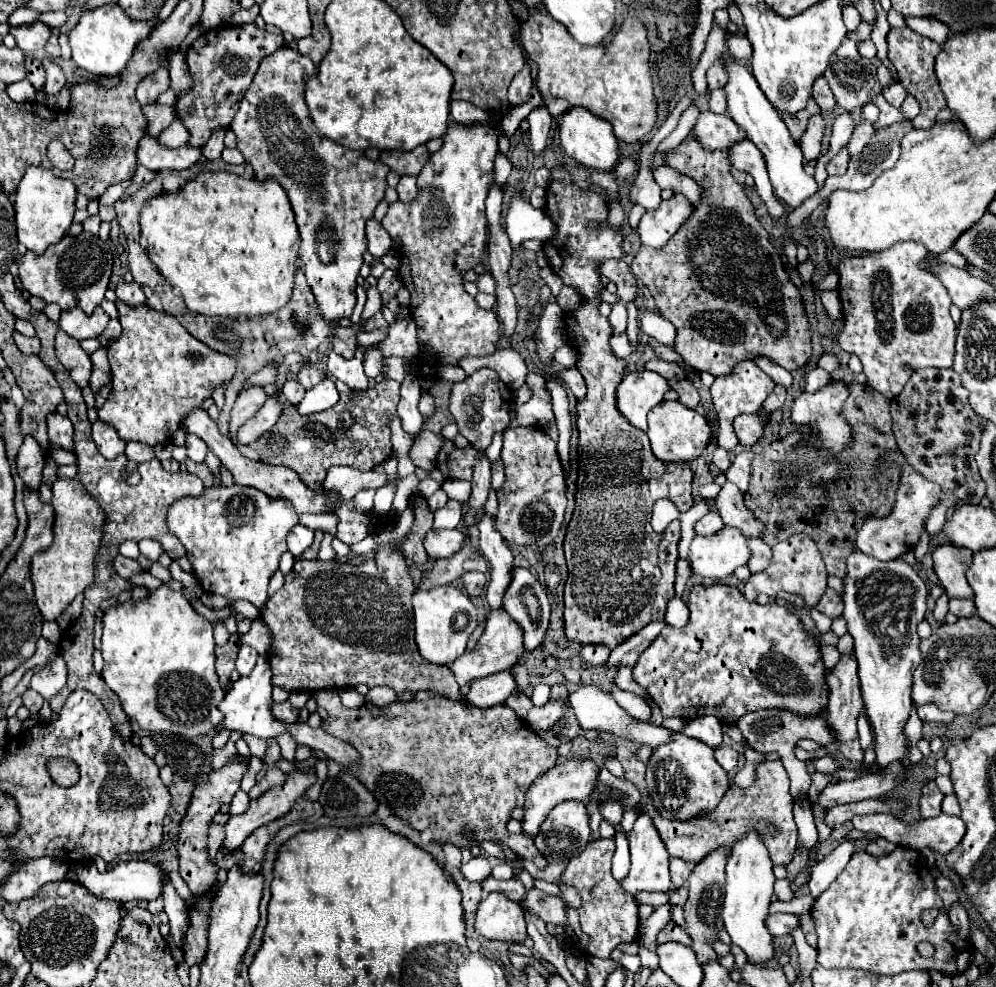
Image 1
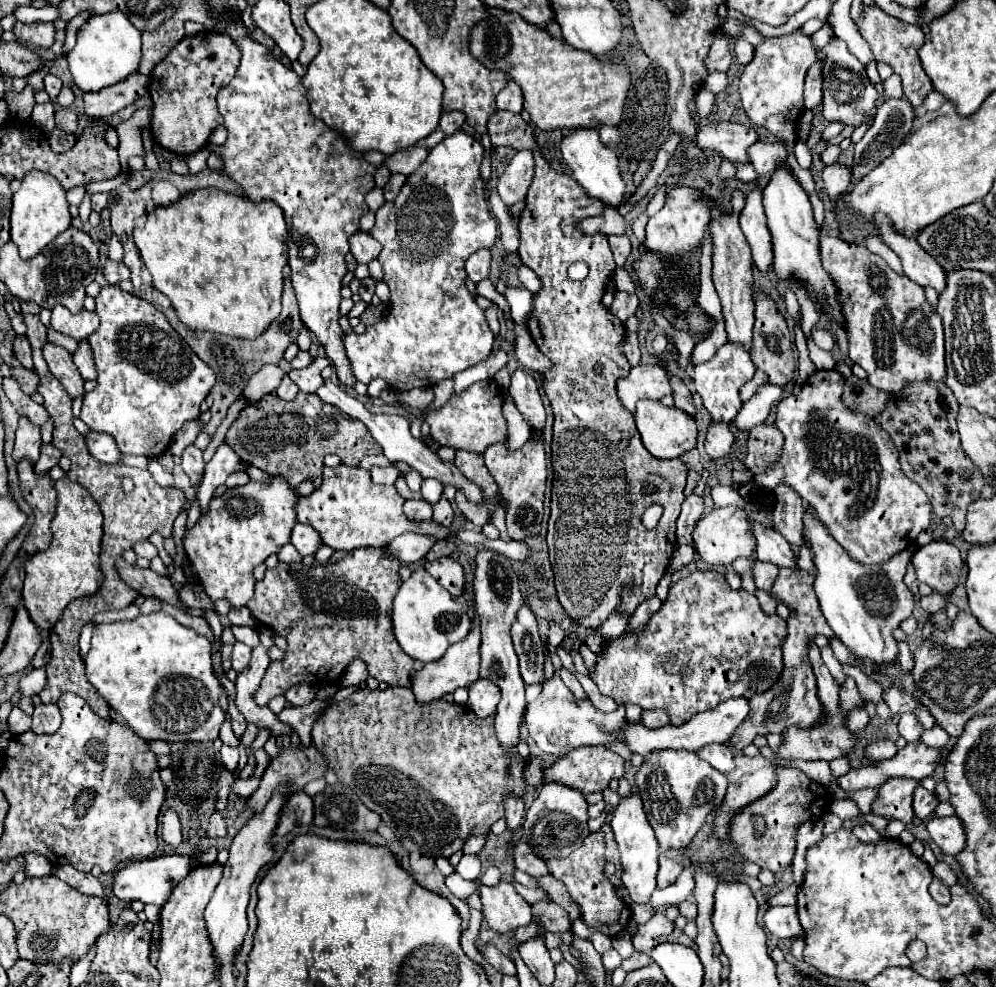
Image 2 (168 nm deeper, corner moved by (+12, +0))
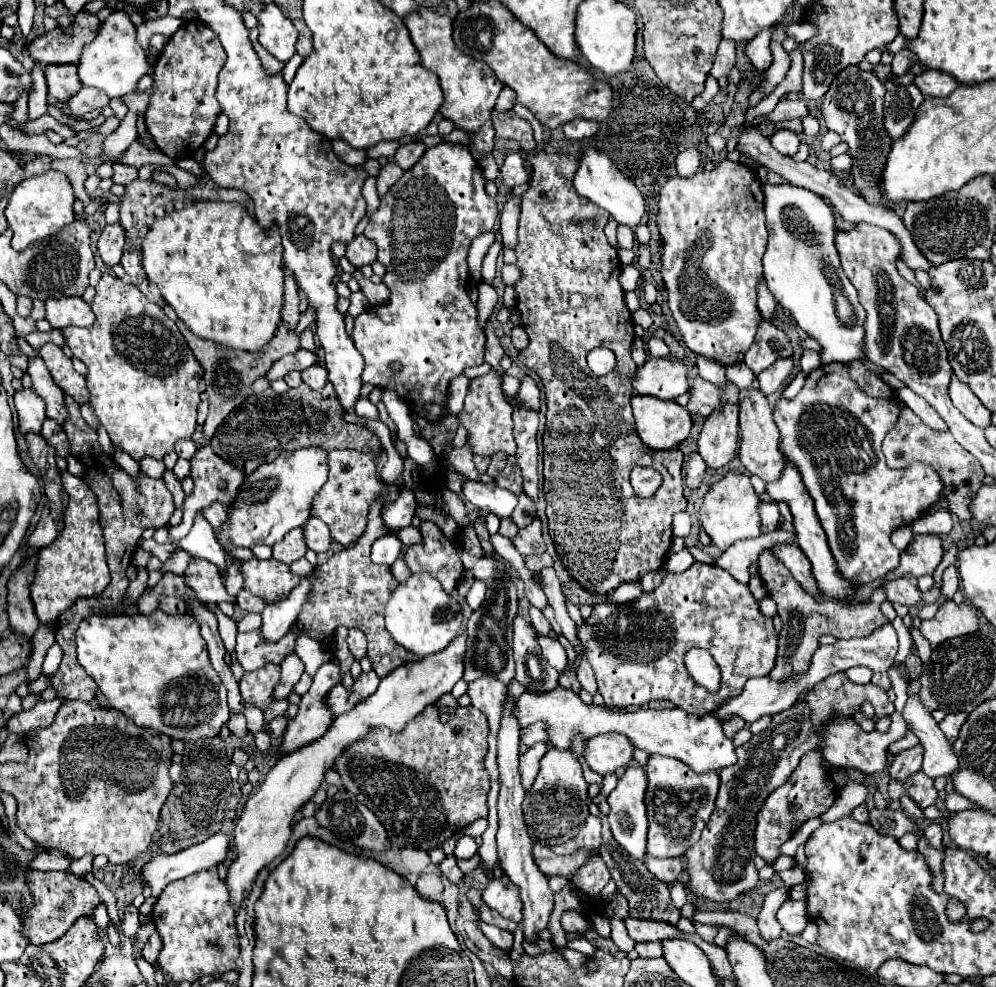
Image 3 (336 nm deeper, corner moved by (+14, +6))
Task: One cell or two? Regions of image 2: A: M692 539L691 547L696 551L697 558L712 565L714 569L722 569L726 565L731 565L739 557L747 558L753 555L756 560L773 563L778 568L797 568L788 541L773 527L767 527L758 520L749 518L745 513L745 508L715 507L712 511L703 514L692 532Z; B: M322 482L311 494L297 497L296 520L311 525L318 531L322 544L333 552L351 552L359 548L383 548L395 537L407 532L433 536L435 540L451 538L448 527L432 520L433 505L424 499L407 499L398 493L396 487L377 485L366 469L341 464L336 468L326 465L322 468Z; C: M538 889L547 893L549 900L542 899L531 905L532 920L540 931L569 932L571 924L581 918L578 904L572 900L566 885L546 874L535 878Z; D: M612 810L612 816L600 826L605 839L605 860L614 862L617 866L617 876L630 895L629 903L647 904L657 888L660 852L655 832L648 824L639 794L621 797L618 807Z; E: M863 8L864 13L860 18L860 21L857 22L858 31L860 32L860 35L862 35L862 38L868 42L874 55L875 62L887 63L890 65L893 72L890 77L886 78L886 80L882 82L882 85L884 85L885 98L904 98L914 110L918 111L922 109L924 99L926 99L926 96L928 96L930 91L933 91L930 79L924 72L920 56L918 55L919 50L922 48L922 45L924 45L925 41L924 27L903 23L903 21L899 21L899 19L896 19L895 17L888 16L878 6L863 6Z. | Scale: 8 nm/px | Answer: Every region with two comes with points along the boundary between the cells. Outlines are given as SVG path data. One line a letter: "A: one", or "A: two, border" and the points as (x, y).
A: two, border (749, 518), (750, 533), (754, 540), (754, 554)
B: two, border (404, 501), (402, 509), (409, 519), (415, 522), (431, 520)
C: two, border (549, 900), (559, 904), (567, 912), (568, 920), (571, 923)
D: two, border (609, 821), (613, 839), (618, 850), (620, 876)
E: two, border (893, 74), (899, 77), (903, 97)

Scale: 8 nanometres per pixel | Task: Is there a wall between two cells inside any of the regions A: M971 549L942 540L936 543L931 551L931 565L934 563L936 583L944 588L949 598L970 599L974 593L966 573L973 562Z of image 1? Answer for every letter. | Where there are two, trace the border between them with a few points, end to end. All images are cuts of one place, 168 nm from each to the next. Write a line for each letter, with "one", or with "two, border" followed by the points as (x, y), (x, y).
A: one

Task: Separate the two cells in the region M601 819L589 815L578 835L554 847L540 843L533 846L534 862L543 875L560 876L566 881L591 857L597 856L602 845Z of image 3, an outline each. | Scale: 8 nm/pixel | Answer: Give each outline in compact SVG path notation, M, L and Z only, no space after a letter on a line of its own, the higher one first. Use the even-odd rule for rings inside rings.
M590 814L576 837L569 839L566 843L561 843L561 845L554 845L552 851L561 856L571 855L578 849L595 850L598 853L600 845L602 845L600 820L598 816Z
M535 843L533 846L534 862L540 868L543 875L560 876L566 881L573 875L573 872L578 871L591 857L597 856L597 851L578 849L571 855L556 855L551 847L546 847L540 843Z

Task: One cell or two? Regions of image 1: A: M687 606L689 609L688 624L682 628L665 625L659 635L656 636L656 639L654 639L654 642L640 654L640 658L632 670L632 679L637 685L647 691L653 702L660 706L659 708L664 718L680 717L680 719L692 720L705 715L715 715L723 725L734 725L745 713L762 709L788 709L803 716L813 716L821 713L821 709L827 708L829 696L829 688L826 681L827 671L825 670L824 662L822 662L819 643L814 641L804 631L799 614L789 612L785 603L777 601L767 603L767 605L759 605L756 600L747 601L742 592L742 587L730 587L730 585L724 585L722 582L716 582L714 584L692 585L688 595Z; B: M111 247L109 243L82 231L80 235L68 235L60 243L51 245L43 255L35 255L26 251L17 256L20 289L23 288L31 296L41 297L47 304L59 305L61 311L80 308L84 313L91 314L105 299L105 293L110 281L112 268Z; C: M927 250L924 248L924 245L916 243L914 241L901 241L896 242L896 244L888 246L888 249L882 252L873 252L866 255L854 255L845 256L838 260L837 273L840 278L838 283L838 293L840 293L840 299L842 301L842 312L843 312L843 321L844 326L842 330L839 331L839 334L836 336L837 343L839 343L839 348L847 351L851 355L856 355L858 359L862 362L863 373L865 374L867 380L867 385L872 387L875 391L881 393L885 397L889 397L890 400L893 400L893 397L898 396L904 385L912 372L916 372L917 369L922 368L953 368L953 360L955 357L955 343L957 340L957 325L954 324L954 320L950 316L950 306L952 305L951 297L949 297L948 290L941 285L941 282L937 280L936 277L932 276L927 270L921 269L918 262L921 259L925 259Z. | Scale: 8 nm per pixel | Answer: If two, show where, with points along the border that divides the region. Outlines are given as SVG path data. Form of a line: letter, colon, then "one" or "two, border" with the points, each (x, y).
A: one
B: one
C: one

